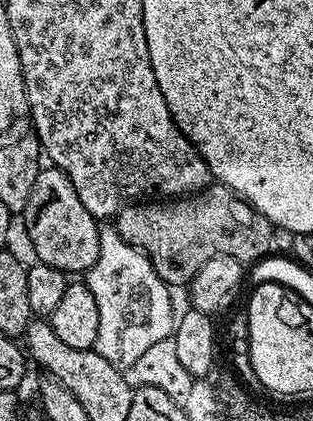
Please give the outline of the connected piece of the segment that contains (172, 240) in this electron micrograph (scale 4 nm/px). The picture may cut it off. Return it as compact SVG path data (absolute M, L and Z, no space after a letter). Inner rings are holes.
M219 183L183 197L129 203L116 214L114 224L126 243L148 256L154 271L169 287L187 286L202 263L214 259L214 255L230 255L242 263L256 263L273 252L272 222L233 189Z

